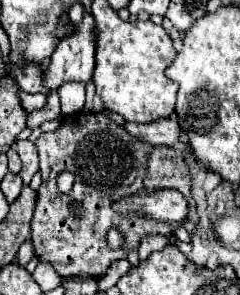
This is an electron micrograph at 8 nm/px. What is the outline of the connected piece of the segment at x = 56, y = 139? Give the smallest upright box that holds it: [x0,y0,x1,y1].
[32,112,198,278]

